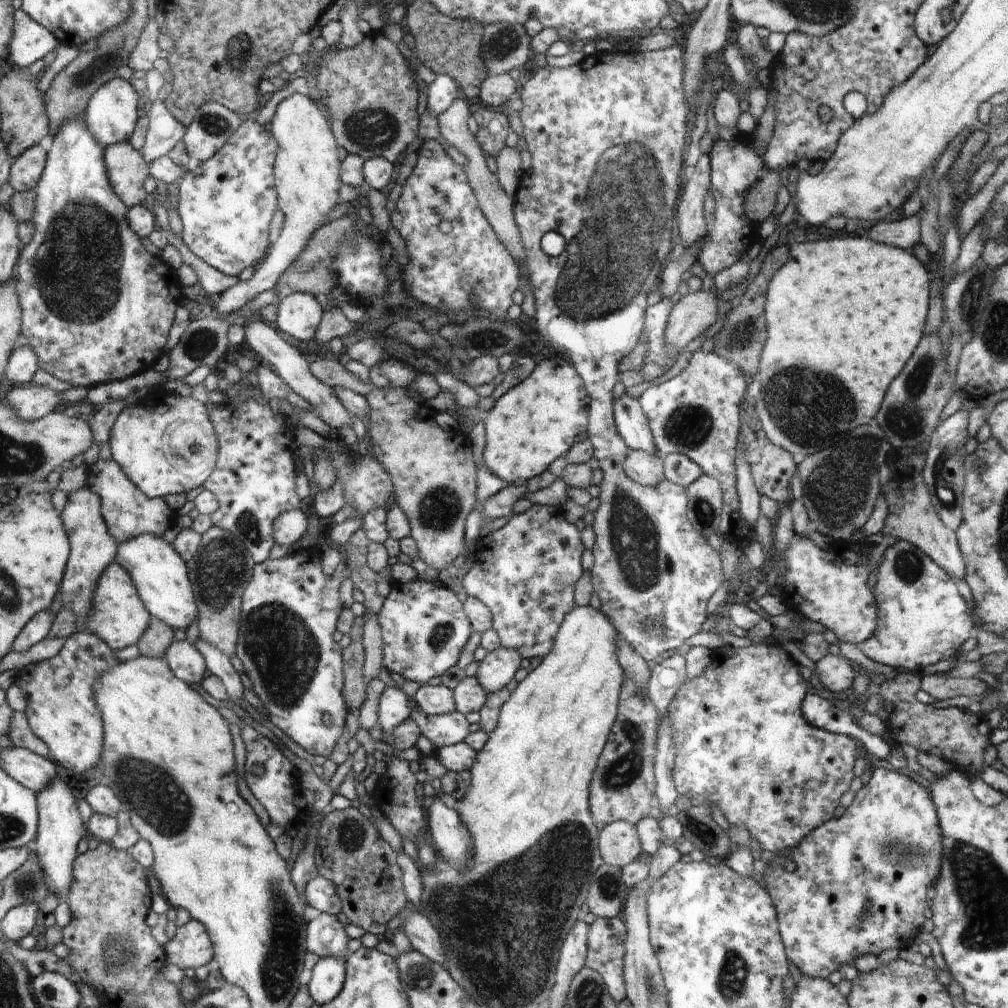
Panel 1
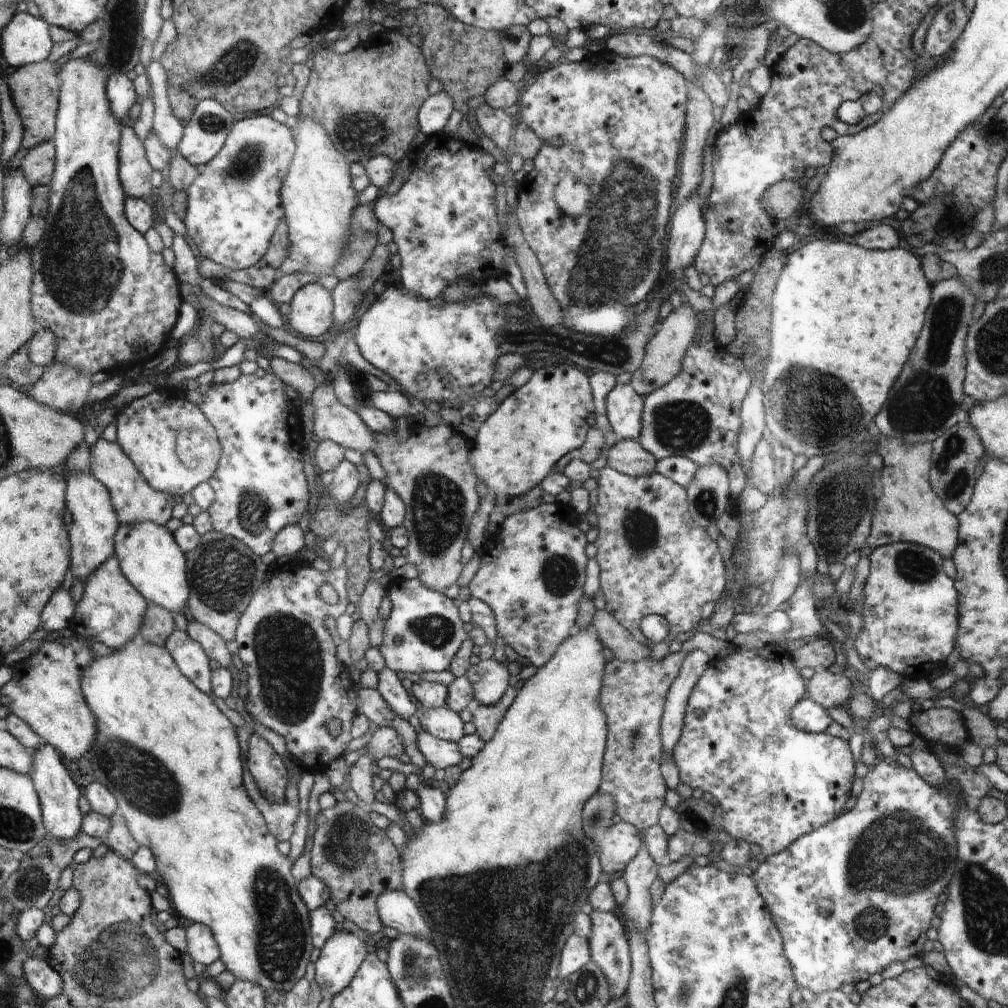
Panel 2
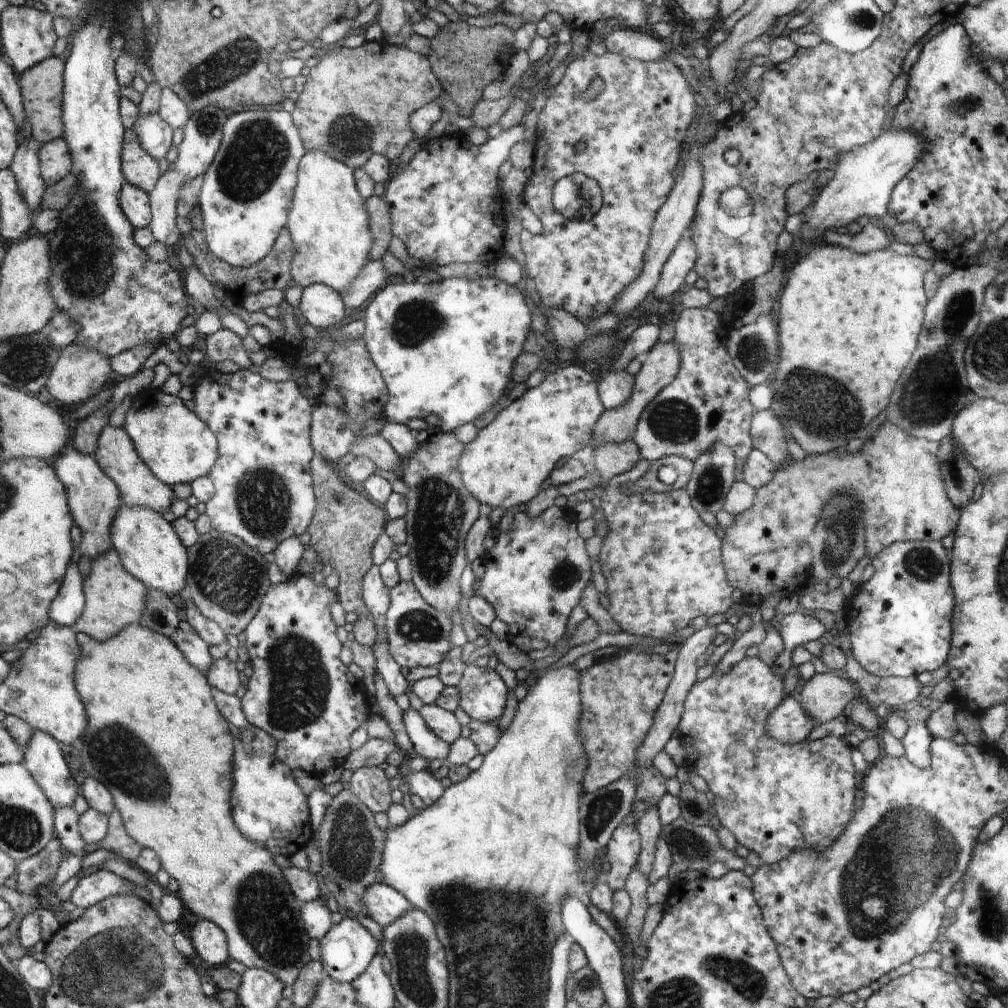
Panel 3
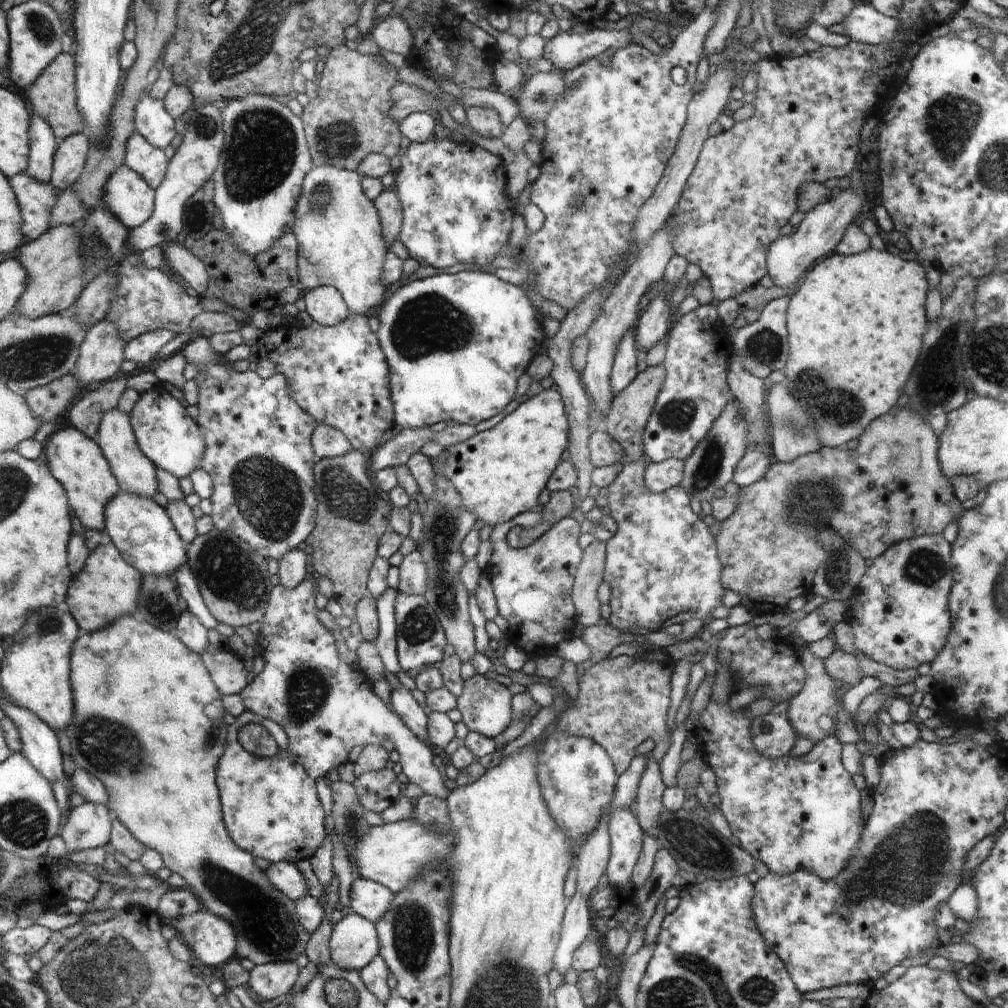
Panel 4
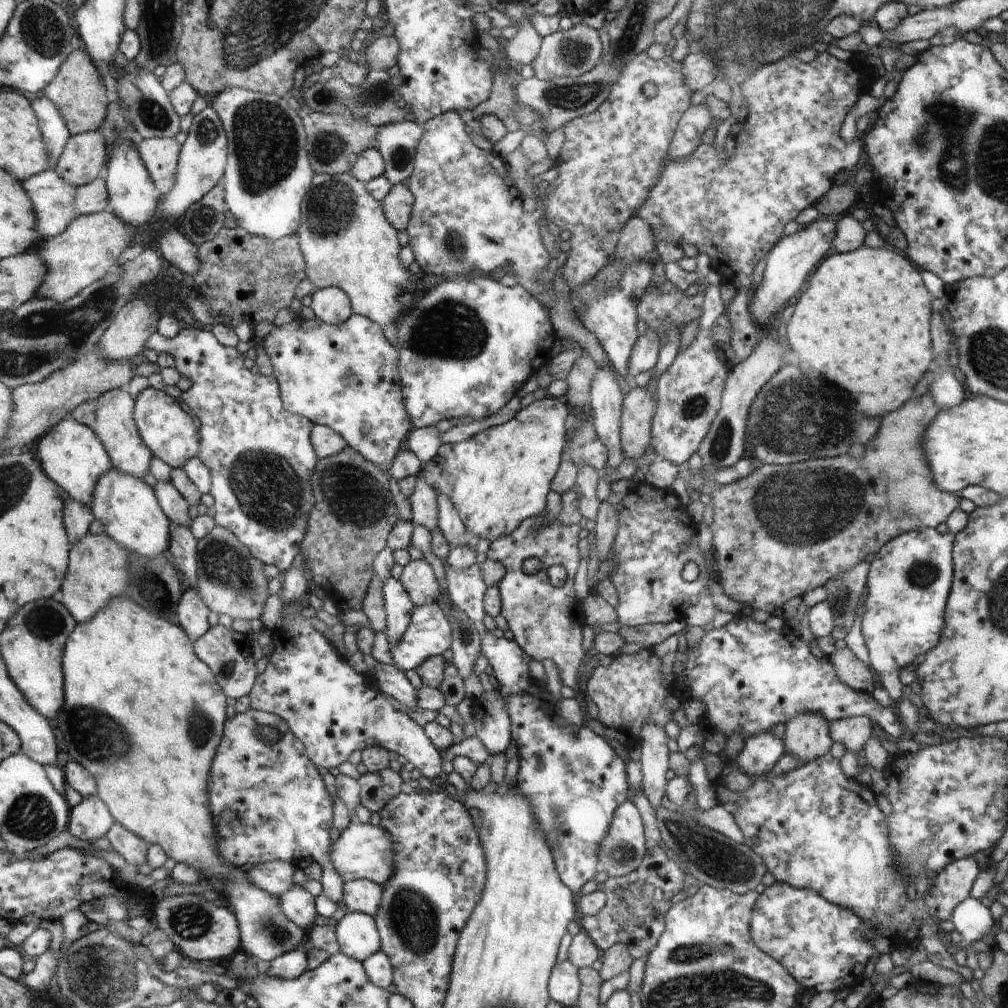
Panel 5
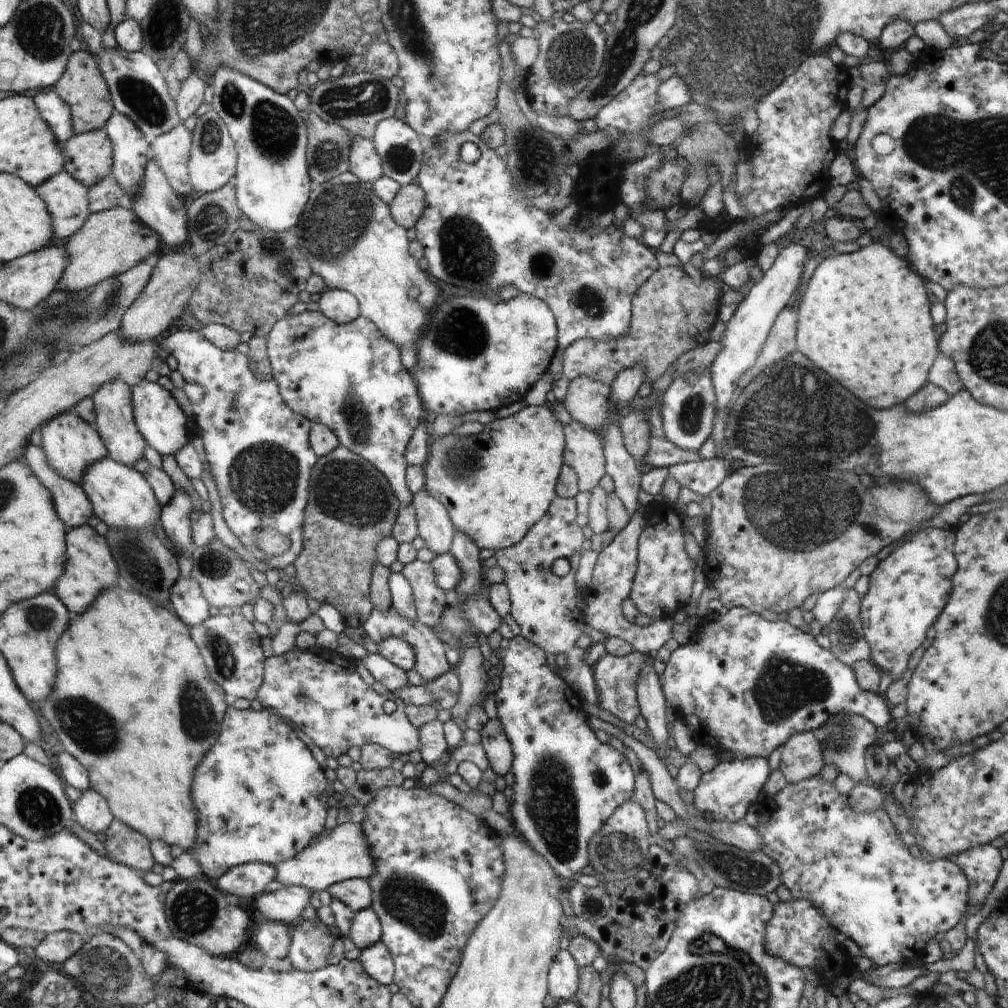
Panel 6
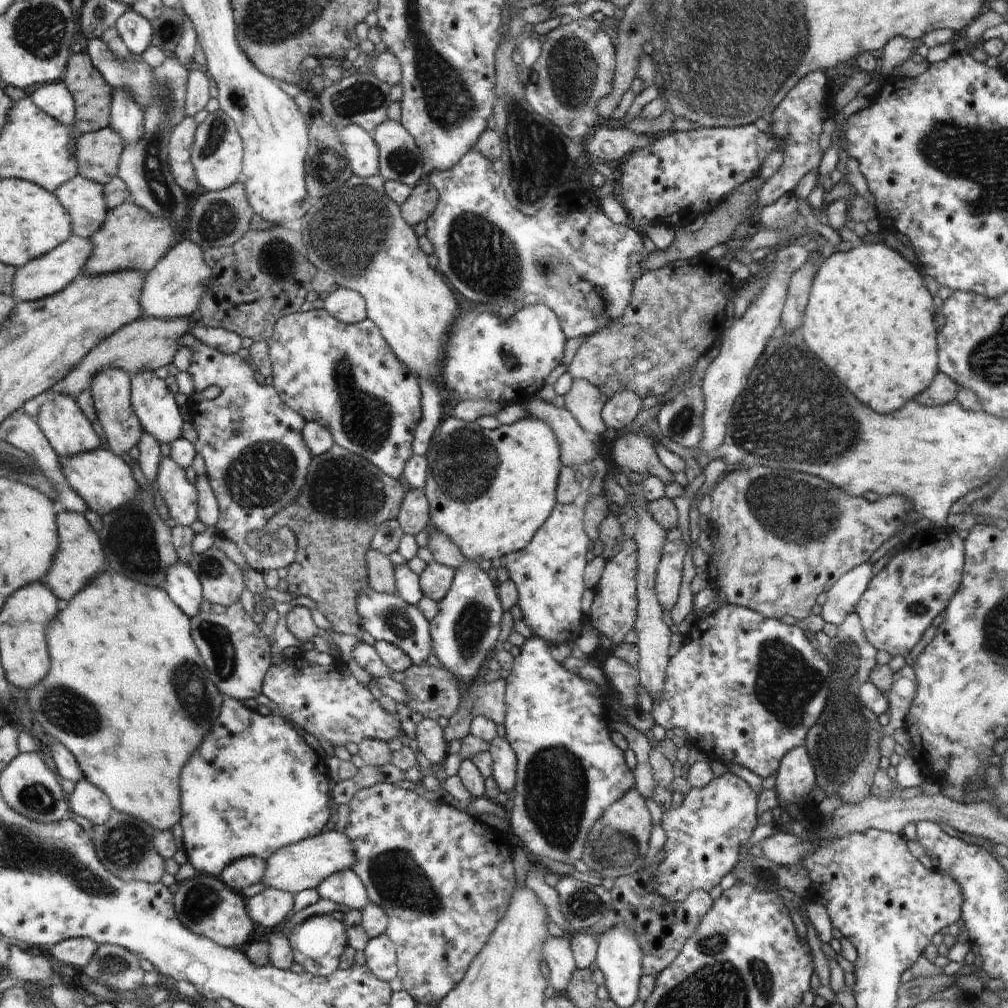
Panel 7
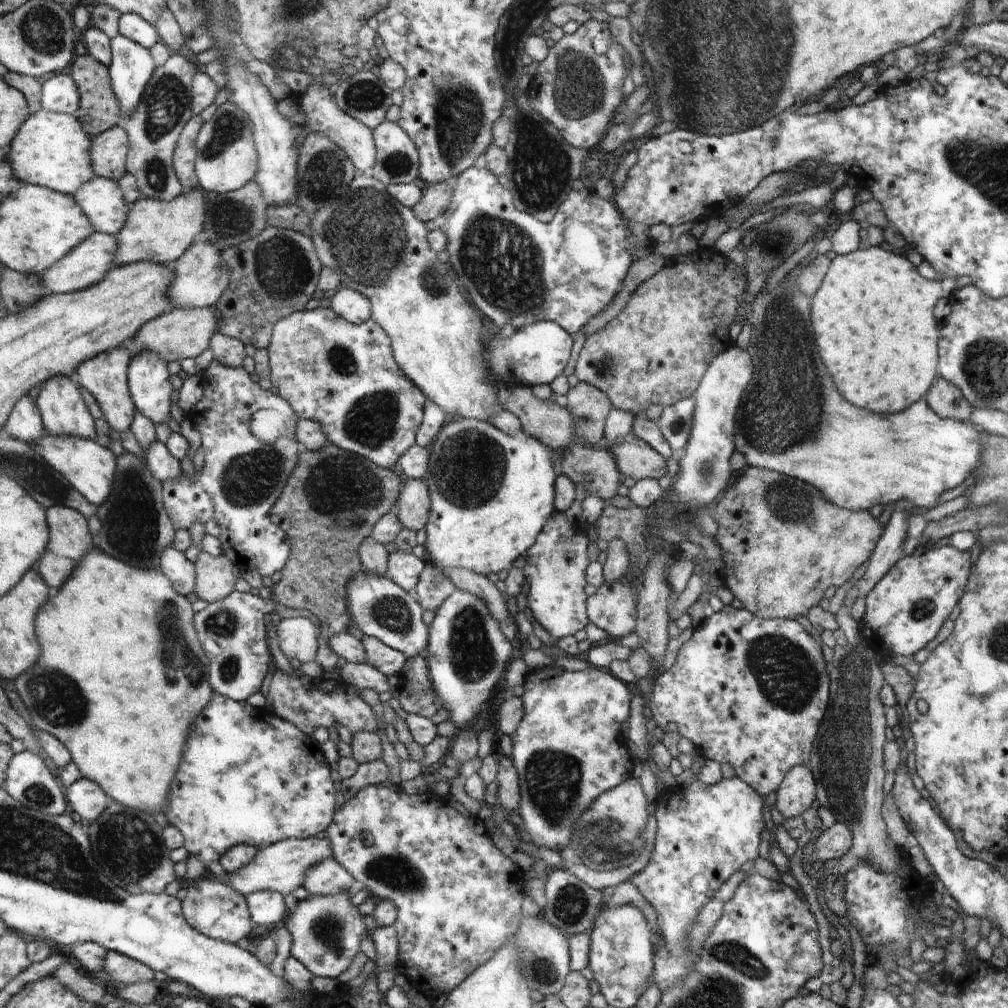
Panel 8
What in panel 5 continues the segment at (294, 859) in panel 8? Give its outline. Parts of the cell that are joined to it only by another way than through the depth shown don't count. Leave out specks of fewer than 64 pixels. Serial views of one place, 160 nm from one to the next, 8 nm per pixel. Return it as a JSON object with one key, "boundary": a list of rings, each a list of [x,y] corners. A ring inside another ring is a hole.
{"boundary":[[[353,820],[337,840],[332,841],[331,863],[345,883],[356,879],[368,879],[382,886],[392,875],[395,864],[394,844],[391,835],[379,825]]]}

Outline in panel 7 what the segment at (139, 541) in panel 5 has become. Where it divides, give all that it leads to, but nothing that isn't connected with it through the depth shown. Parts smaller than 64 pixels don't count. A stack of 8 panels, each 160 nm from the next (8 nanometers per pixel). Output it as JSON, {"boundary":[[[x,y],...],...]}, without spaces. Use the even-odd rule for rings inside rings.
{"boundary":[[[107,446],[90,452],[79,452],[72,456],[58,457],[67,483],[84,499],[88,509],[94,510],[101,517],[119,509],[125,502],[130,502],[136,496],[136,480],[132,478],[126,462]]]}

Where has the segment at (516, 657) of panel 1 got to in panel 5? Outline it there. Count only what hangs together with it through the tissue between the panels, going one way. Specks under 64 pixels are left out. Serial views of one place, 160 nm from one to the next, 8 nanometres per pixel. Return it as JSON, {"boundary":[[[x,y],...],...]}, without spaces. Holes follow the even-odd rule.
{"boundary":[[[497,690],[471,697],[471,711],[475,736],[488,749],[491,755],[502,754],[508,750],[510,740],[511,719],[507,713],[506,702]]]}

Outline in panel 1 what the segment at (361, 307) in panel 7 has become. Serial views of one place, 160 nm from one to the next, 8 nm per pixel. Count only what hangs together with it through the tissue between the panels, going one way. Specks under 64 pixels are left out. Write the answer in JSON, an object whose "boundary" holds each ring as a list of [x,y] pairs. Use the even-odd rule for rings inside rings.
{"boundary":[[[302,291],[285,293],[277,308],[276,328],[302,342],[314,340],[325,316],[316,296]]]}

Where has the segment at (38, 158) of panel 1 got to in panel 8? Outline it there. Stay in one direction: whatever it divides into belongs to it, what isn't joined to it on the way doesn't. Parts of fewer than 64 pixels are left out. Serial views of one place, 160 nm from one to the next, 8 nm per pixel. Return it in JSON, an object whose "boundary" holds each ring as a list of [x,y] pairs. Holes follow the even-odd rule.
{"boundary":[[[122,126],[112,127],[92,138],[92,166],[98,177],[119,181],[127,174],[129,138]]]}

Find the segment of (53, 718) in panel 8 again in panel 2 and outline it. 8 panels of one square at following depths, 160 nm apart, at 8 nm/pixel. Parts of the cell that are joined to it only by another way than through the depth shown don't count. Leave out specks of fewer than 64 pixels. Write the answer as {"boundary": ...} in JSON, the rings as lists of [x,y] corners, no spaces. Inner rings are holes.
{"boundary":[[[134,638],[122,649],[113,651],[110,656],[98,657],[96,662],[92,662],[90,668],[84,670],[84,676],[80,682],[82,682],[84,700],[90,706],[90,710],[96,718],[96,724],[98,724],[96,740],[90,750],[90,754],[92,754],[90,764],[96,774],[95,781],[100,782],[114,794],[119,806],[118,813],[124,818],[128,831],[136,843],[139,846],[146,846],[152,852],[156,860],[155,875],[168,888],[172,911],[177,916],[185,917],[194,923],[201,923],[210,928],[219,944],[220,960],[226,971],[230,972],[235,980],[256,982],[262,988],[266,988],[269,995],[274,991],[286,995],[290,992],[290,988],[304,976],[306,964],[310,960],[312,938],[310,938],[308,910],[306,910],[303,899],[300,898],[298,882],[292,876],[292,862],[288,856],[280,853],[277,847],[279,841],[268,830],[263,815],[260,814],[255,804],[250,802],[249,795],[246,794],[247,790],[244,790],[246,784],[242,784],[242,776],[247,776],[247,774],[240,766],[242,764],[240,748],[238,748],[238,738],[236,738],[236,730],[234,730],[232,722],[216,708],[216,704],[212,702],[210,696],[206,696],[180,672],[179,666],[176,666],[170,652],[164,647],[146,644],[139,638]]]}

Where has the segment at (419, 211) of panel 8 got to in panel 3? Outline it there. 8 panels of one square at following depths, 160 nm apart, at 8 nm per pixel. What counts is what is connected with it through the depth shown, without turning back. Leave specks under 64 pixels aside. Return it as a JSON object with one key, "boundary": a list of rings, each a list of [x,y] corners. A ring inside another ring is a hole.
{"boundary":[[[372,195],[366,200],[368,216],[371,218],[373,232],[373,248],[370,261],[377,261],[388,250],[393,234],[391,231],[391,214],[384,196]]]}

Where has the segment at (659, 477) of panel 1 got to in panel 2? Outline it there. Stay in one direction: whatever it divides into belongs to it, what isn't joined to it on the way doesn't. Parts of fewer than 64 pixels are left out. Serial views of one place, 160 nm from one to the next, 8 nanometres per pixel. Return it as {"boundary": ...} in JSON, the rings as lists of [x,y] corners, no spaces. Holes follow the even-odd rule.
{"boundary":[[[615,439],[607,457],[607,464],[614,470],[633,477],[654,472],[658,462],[637,440]]]}

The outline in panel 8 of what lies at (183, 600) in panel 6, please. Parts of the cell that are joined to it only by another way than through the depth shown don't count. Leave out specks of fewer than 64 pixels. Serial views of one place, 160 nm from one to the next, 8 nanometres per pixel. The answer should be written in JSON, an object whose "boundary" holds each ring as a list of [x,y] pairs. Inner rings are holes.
{"boundary":[[[173,544],[163,550],[160,569],[180,594],[187,596],[195,590],[195,566]]]}

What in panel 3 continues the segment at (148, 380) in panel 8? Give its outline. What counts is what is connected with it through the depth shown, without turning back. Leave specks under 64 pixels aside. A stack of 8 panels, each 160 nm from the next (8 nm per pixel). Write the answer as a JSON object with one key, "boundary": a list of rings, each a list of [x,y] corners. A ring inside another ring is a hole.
{"boundary":[[[160,388],[142,390],[133,397],[123,428],[132,439],[138,456],[168,486],[190,484],[205,477],[218,460],[218,439],[211,427],[199,415],[190,412],[178,395],[166,394]]]}

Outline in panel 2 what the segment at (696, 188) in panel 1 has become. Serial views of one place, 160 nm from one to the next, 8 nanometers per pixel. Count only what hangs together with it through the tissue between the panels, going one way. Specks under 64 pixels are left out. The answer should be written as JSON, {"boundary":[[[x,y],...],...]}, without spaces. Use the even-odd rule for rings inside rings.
{"boundary":[[[694,194],[692,198],[684,200],[684,204],[677,204],[676,212],[672,216],[672,234],[668,238],[668,272],[676,272],[692,265],[695,262],[696,254],[704,244],[704,238],[707,237],[707,219],[708,214],[704,214],[704,201],[699,194]]]}

